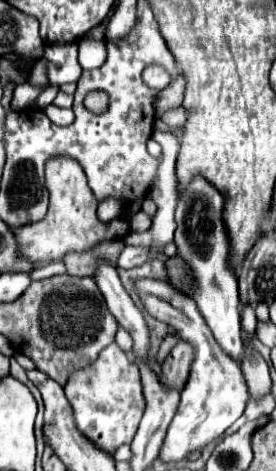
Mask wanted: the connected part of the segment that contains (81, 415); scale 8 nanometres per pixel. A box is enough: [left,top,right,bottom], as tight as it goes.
[64,343,144,455]

